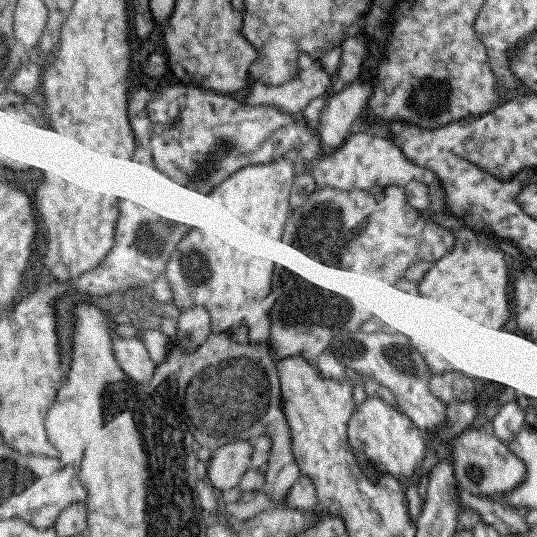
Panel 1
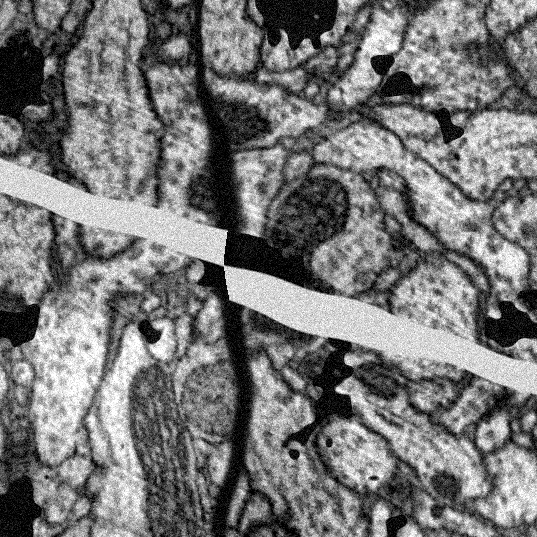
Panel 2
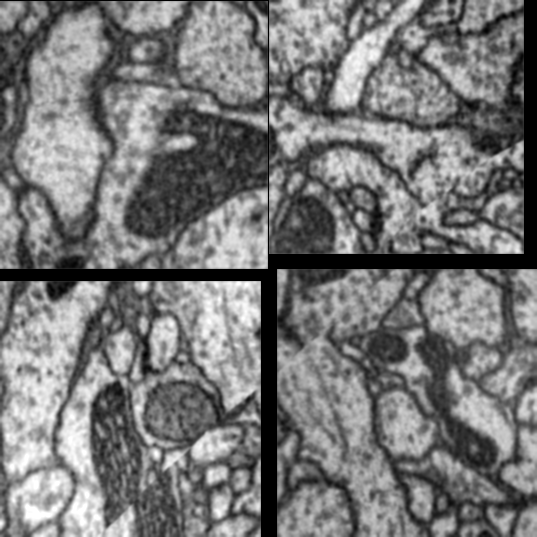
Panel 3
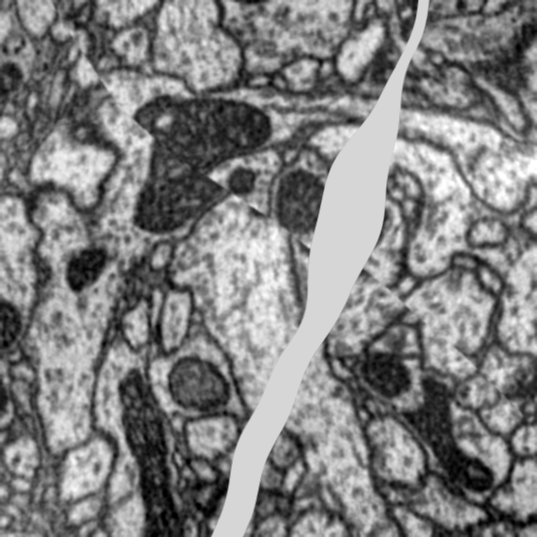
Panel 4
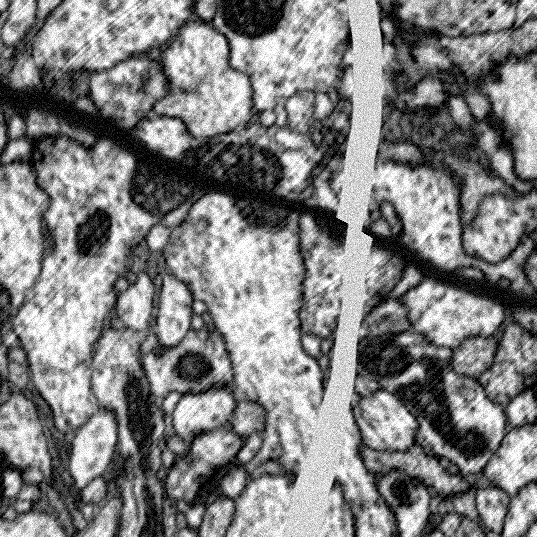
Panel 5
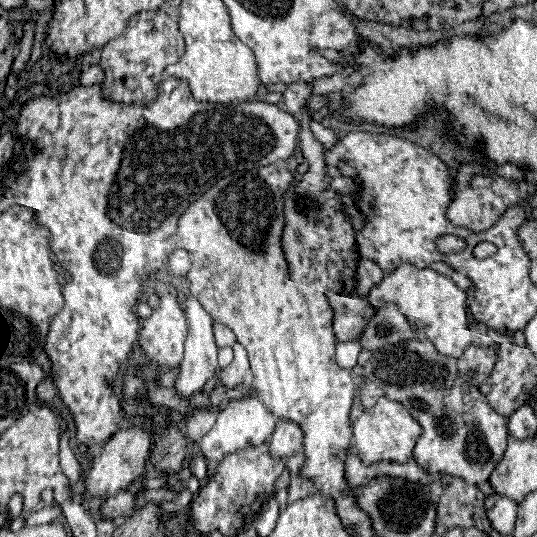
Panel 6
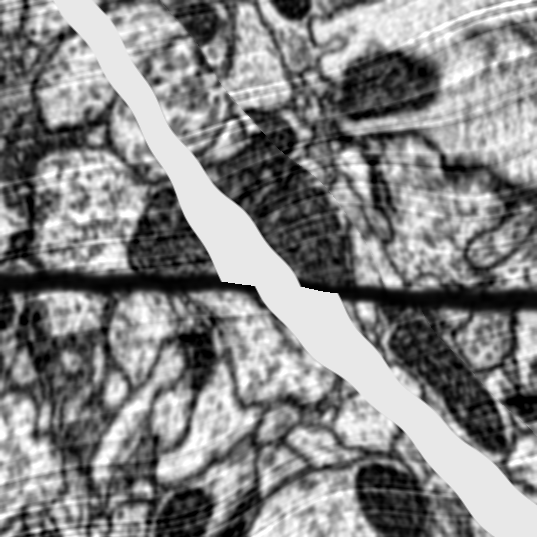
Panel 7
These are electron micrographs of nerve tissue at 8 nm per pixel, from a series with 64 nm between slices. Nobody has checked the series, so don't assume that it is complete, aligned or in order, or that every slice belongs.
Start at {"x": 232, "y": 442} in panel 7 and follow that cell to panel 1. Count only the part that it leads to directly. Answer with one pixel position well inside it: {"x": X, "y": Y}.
{"x": 231, "y": 461}

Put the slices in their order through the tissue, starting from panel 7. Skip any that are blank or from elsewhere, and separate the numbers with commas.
7, 6, 5, 4, 3, 2, 1

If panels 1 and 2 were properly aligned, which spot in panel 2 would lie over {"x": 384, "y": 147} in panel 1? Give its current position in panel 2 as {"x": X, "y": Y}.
{"x": 384, "y": 134}

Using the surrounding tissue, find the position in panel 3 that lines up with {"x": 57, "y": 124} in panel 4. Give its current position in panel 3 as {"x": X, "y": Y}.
{"x": 33, "y": 113}

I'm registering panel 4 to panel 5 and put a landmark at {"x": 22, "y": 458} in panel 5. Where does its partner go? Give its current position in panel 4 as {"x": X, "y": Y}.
{"x": 17, "y": 474}

